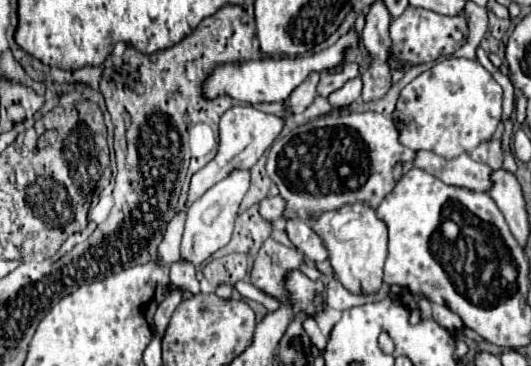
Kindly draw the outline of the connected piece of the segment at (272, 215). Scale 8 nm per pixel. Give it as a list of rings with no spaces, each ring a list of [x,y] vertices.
[[[266,197],[258,203],[260,207],[260,215],[266,219],[266,221],[276,221],[282,217],[282,209],[284,209],[284,201],[282,197]]]

